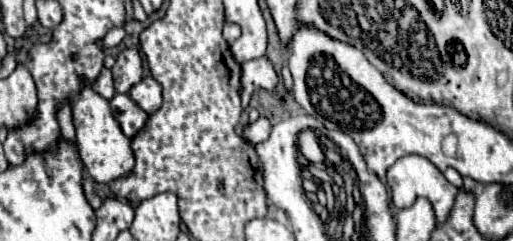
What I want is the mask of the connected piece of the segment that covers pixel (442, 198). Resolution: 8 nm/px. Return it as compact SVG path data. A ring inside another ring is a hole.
M407 155L407 157L401 157L389 171L387 171L387 183L391 187L391 197L393 197L393 203L403 209L403 207L411 207L415 203L417 197L427 197L435 209L435 217L437 217L437 223L443 223L453 207L453 201L455 201L455 195L457 195L457 187L453 187L441 171L437 171L437 167L433 167L433 163L429 163L427 159L421 159L419 155Z

